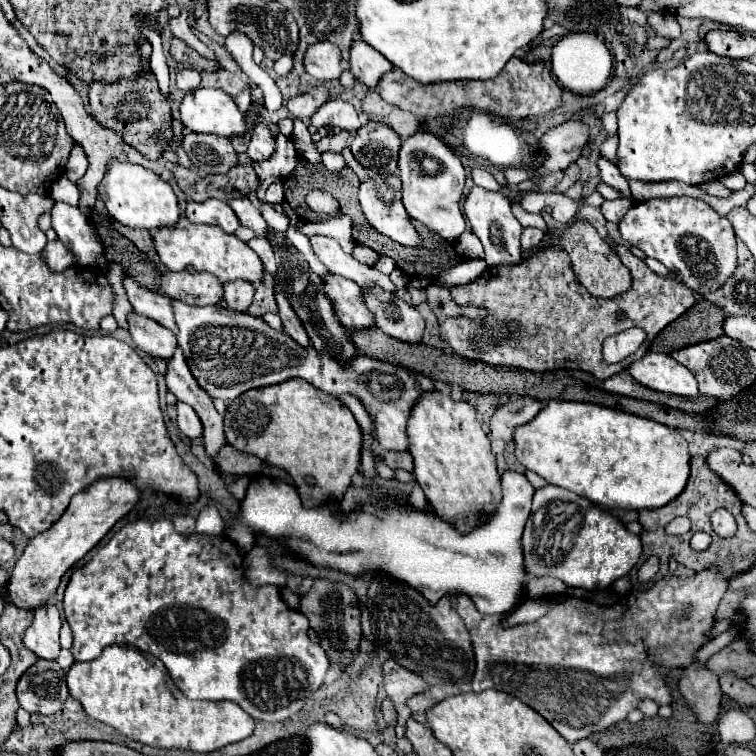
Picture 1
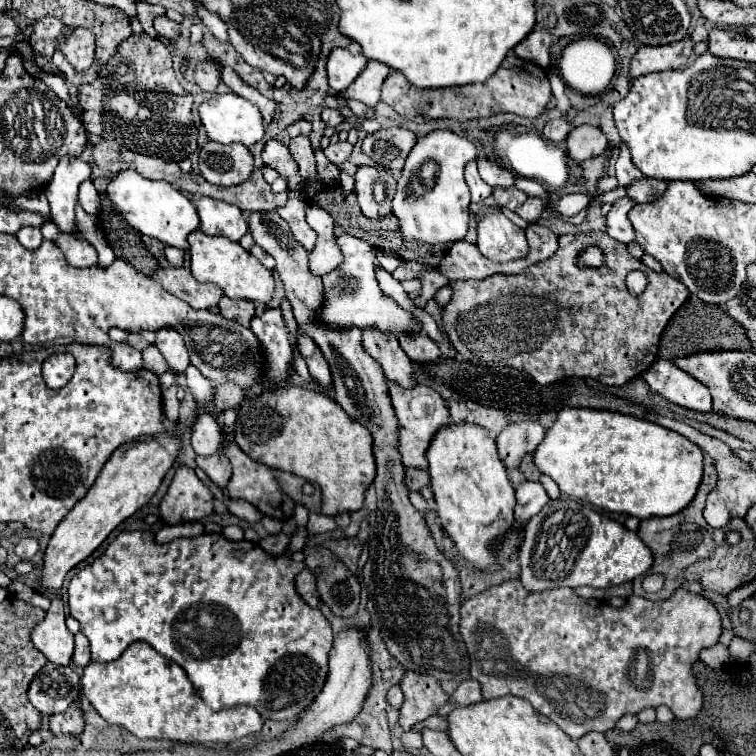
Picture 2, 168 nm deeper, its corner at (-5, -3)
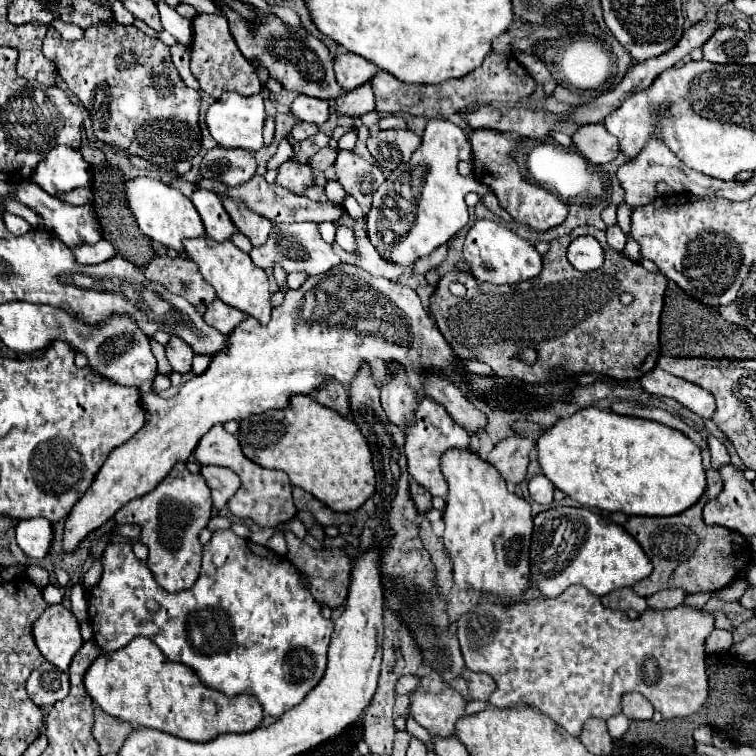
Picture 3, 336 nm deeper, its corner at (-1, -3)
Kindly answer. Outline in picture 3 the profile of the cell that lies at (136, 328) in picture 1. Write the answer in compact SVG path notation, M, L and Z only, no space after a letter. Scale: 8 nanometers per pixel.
M179 337L169 339L169 343L165 345L165 353L167 353L167 361L173 367L173 371L177 371L177 373L189 373L191 371L193 351Z

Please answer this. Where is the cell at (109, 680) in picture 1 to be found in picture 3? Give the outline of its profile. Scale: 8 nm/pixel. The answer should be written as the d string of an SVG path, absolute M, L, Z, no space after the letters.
M145 637L133 639L119 651L101 653L85 673L85 689L111 717L119 717L133 727L151 727L199 743L223 733L253 731L263 719L261 705L253 695L227 697L205 687L193 669L167 659L161 649Z

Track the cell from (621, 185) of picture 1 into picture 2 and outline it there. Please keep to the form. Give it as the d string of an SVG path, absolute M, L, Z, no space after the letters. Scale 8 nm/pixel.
M623 197L613 203L613 209L607 215L607 233L625 245L633 241L633 225L627 219L627 211L631 207L633 207L633 201L629 197Z

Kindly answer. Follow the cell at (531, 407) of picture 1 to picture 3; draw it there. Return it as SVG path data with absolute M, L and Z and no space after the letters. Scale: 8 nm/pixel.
M505 437L491 449L487 461L491 461L491 465L497 467L497 471L503 475L507 483L517 485L525 479L529 453L533 449L535 441L529 437Z

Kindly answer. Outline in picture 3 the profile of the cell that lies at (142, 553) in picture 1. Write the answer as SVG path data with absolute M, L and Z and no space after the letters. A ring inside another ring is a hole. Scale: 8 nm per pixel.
M225 529L225 531L215 531L211 541L207 545L203 545L203 559L201 559L201 573L195 581L193 587L189 589L183 589L183 591L175 591L175 593L169 593L169 591L163 591L161 585L155 581L151 569L147 567L147 561L141 561L135 557L133 553L133 543L111 543L105 551L103 551L103 557L101 557L101 563L103 563L103 573L97 581L97 585L93 585L93 589L89 589L87 593L87 599L89 599L89 623L93 627L93 641L95 645L99 645L99 649L103 653L111 653L111 651L119 651L123 649L133 637L147 637L151 639L171 661L179 661L187 667L191 667L195 671L195 675L201 679L203 685L215 689L215 691L221 691L225 695L241 695L241 693L249 693L253 697L257 697L257 701L261 703L263 707L263 713L265 715L271 715L271 717L281 717L285 711L289 711L291 707L299 705L305 695L321 681L323 673L325 673L325 665L327 665L327 647L329 647L329 637L331 637L331 631L333 631L333 623L323 619L321 613L319 613L319 603L311 597L311 593L307 591L307 587L303 585L303 579L301 579L301 573L297 571L297 567L287 559L287 557L281 557L277 555L275 551L267 549L267 547L261 547L249 539L241 539L237 537L235 533L231 533L231 529ZM147 599L157 599L159 601L159 611L155 613L149 613L145 609L145 601Z

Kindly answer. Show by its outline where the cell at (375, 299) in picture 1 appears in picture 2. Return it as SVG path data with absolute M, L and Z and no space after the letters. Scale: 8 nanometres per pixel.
M419 333L417 337L399 337L399 343L415 365L437 363L441 359L439 347L425 333Z

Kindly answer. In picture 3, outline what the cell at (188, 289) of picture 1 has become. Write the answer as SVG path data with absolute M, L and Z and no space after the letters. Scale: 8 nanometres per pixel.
M183 255L175 259L155 257L145 267L145 275L149 281L161 283L167 291L185 297L195 307L207 307L215 301L215 289L203 281L195 263Z

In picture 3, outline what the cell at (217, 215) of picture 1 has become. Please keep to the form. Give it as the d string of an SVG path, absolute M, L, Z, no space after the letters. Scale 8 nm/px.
M195 189L195 193L191 195L191 201L203 219L205 233L209 239L219 241L219 243L231 239L231 235L237 229L235 229L233 221L229 219L227 211L223 209L221 199L215 193L205 191L205 189Z

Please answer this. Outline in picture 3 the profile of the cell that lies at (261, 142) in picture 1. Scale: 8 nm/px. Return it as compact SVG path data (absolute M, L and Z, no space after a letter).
M287 159L283 165L279 165L275 183L289 189L289 191L293 191L293 193L301 193L305 187L309 187L313 183L311 167L301 165L293 159Z

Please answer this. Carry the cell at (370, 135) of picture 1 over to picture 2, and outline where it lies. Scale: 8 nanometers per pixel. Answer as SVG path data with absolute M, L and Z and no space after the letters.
M405 127L379 129L373 135L367 135L363 141L363 151L383 169L401 171L403 163L417 143L413 131Z

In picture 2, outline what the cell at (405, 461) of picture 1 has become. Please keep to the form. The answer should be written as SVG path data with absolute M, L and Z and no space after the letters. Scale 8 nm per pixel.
M407 469L405 481L407 481L407 487L411 491L419 493L423 487L429 487L429 473L421 471L421 469Z

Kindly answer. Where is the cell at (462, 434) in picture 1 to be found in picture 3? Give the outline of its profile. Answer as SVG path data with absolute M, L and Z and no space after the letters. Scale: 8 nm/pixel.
M447 449L441 469L449 485L445 499L445 549L453 557L453 581L461 589L479 589L515 601L529 585L531 505L511 493L499 471L471 449Z

